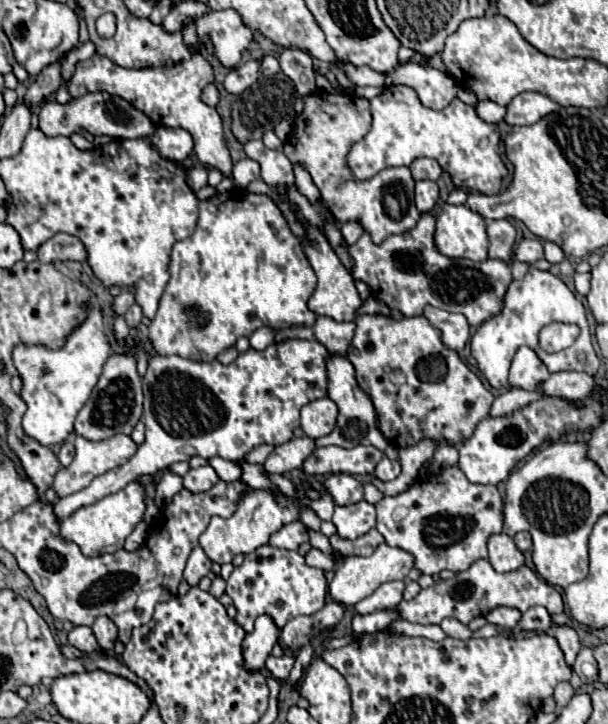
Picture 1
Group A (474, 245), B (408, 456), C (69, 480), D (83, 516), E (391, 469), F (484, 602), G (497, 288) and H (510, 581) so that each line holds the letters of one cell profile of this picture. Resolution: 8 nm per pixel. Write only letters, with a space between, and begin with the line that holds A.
A
B
C
D
E
F H
G

